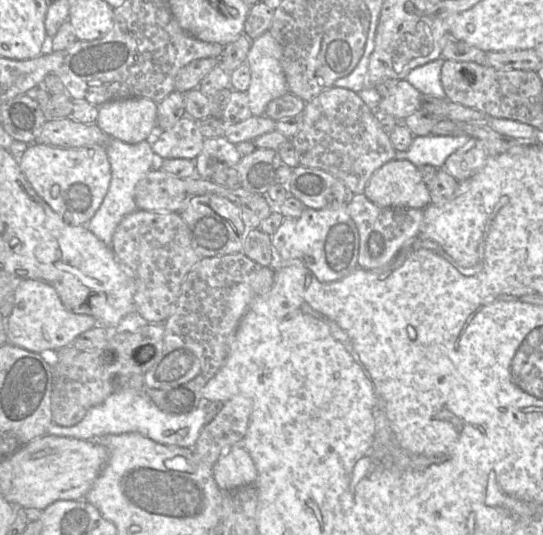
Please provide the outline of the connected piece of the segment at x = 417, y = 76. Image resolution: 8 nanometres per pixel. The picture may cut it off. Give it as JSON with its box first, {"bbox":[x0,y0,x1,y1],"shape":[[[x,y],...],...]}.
{"bbox":[405,57,446,99],"shape":[[[442,57],[416,67],[405,78],[413,87],[424,95],[445,99],[446,94],[441,84],[440,74],[445,59]]]}

